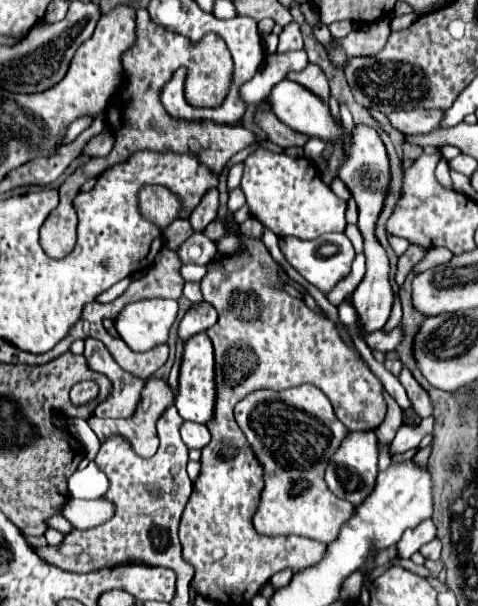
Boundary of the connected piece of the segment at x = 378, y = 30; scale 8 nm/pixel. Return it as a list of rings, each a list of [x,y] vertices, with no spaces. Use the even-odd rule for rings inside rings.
[[[382,17],[382,19],[374,21],[370,25],[368,33],[352,31],[346,39],[340,39],[336,43],[340,43],[350,57],[368,57],[368,55],[374,55],[380,49],[384,49],[386,41],[388,41],[390,25],[388,25],[386,19],[390,21],[390,17]]]

